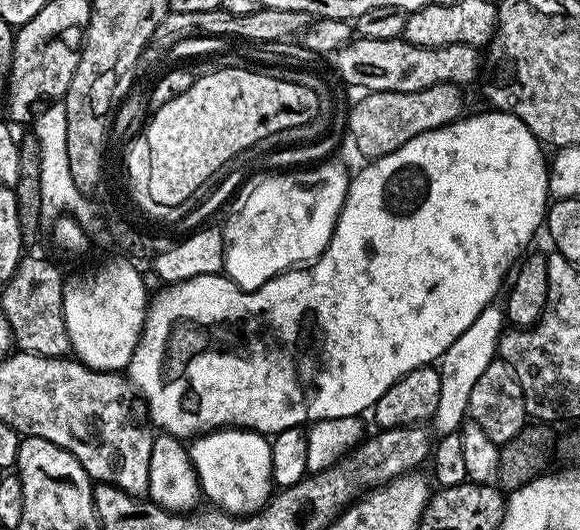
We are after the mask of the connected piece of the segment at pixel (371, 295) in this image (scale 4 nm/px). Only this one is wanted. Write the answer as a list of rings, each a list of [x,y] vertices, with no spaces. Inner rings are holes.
[[[487,112],[476,113],[473,117],[461,116],[458,121],[410,139],[410,143],[398,147],[398,151],[390,155],[369,160],[365,164],[368,166],[357,177],[355,174],[351,178],[348,198],[336,221],[336,232],[324,248],[324,254],[307,267],[277,272],[276,277],[260,289],[239,289],[226,275],[191,277],[189,281],[165,284],[164,290],[148,302],[140,342],[136,344],[132,362],[126,370],[135,392],[144,396],[148,413],[152,416],[153,423],[160,428],[157,430],[169,437],[189,439],[188,437],[196,437],[199,433],[208,433],[211,429],[237,425],[236,429],[240,431],[275,435],[283,429],[303,426],[303,421],[315,423],[327,417],[360,417],[367,409],[369,412],[378,398],[398,379],[402,379],[410,371],[439,362],[454,339],[458,339],[458,335],[462,335],[462,331],[466,331],[466,327],[470,327],[470,323],[478,319],[481,311],[495,302],[492,300],[495,299],[500,284],[502,289],[510,270],[529,248],[527,245],[531,243],[532,236],[539,229],[541,232],[550,204],[549,162],[546,153],[544,157],[542,142],[528,130],[522,119],[509,113]]]

